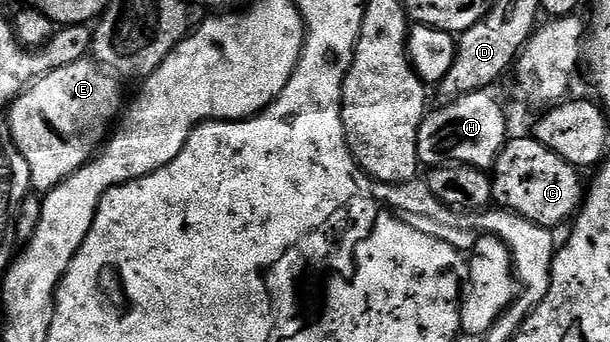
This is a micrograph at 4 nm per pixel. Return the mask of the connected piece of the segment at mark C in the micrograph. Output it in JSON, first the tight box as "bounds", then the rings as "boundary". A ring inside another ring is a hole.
{"bounds":[492,135,584,230],"boundary":[[[533,135],[511,136],[498,152],[492,166],[494,201],[503,210],[515,213],[545,229],[553,230],[577,214],[584,200],[584,177],[572,163],[560,159]]]}

